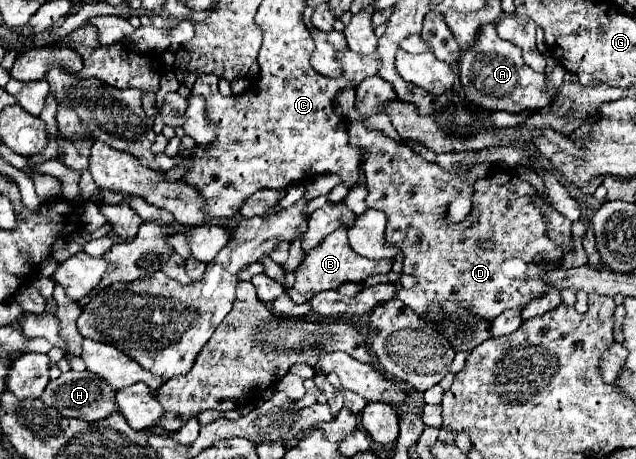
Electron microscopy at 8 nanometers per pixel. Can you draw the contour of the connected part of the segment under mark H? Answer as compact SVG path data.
M65 372L61 374L59 378L51 380L41 396L41 400L47 404L47 406L53 406L59 410L61 416L67 416L67 418L79 418L79 420L85 420L85 422L97 422L97 420L103 420L107 418L111 412L115 412L115 392L113 388L105 382L105 380L99 380L95 376L91 376L91 372Z

